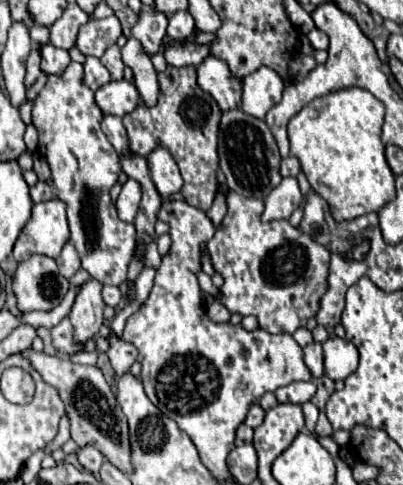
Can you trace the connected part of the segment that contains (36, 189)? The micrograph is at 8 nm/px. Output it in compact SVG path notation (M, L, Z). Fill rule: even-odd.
M38 181L34 187L30 187L30 195L32 195L32 201L34 201L34 203L42 203L42 201L54 199L52 189L50 189L44 181Z

